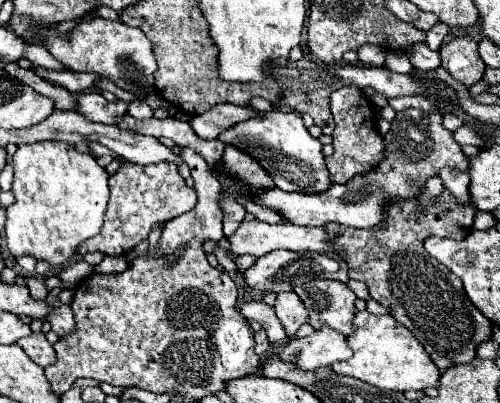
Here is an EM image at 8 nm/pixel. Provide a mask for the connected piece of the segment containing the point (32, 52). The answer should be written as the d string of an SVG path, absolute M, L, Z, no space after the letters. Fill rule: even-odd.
M27 45L27 49L25 49L25 53L19 53L19 59L21 57L27 57L33 65L37 65L37 67L45 67L45 69L55 69L55 71L71 71L71 69L67 69L65 65L59 65L59 61L55 61L55 57L51 57L45 49L43 49L43 45Z

